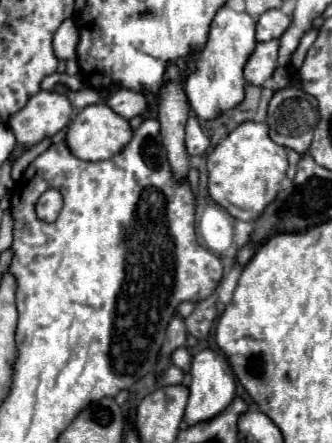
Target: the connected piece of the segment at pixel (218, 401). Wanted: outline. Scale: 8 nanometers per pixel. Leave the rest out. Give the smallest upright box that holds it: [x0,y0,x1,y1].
[184,349,236,425]

